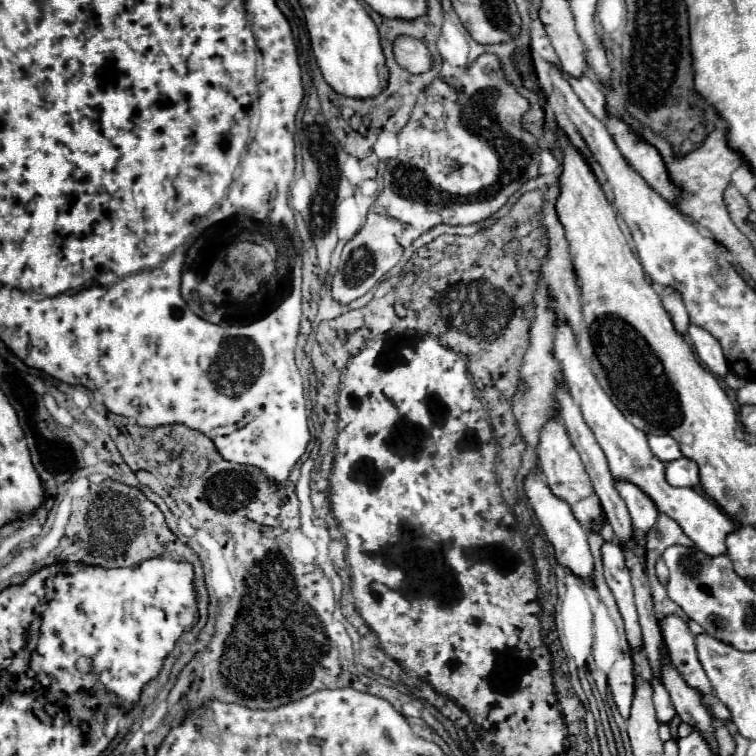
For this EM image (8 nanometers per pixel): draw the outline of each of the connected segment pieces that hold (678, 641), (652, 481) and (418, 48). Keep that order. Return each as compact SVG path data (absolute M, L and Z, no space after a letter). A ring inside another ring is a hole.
M667 615L667 617L663 617L661 619L661 631L663 631L663 641L665 641L665 649L667 649L667 653L669 653L669 659L671 659L671 663L675 665L675 669L679 671L679 675L685 679L685 683L691 687L691 689L695 689L697 693L699 693L699 697L701 697L701 703L703 703L703 707L709 711L709 715L713 717L713 719L719 719L729 731L733 731L733 723L731 723L731 713L729 713L729 709L719 701L719 697L715 695L715 691L713 691L713 685L711 685L711 681L707 679L707 675L705 675L705 671L703 671L703 667L701 667L701 663L699 663L699 659L697 659L697 651L695 651L695 637L693 637L693 633L689 631L689 627L687 627L687 623L679 617L679 615Z
M557 323L557 341L555 341L555 353L557 359L563 365L563 373L565 373L565 383L569 385L569 391L573 395L573 399L579 403L581 413L585 423L591 427L591 431L597 437L599 447L603 449L611 473L617 481L629 481L633 485L637 485L655 505L661 513L669 515L671 519L675 519L681 529L685 531L687 537L691 537L691 541L695 543L695 547L699 547L703 553L715 557L725 553L725 537L735 529L733 521L709 499L705 499L703 495L699 495L695 489L679 489L679 487L671 487L665 479L665 463L659 461L649 445L647 445L647 435L643 431L639 431L635 425L631 425L623 413L615 407L615 403L609 399L609 395L601 389L601 385L597 383L597 379L593 377L591 369L587 367L587 363L583 361L579 347L575 345L575 339L571 335L571 329L563 323Z
M401 35L399 39L395 39L393 43L393 53L395 53L395 59L397 63L411 71L411 73L425 73L431 69L433 65L433 59L431 59L431 53L429 49L425 47L423 41L419 39L413 39L413 37L405 37Z

